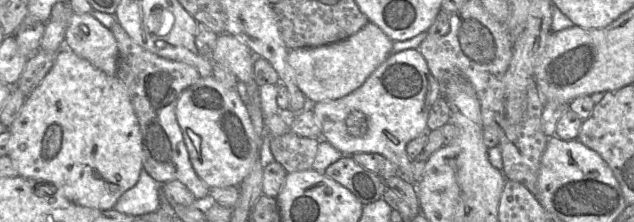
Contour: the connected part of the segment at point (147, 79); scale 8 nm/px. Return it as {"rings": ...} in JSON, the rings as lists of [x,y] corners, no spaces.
{"rings":[[[118,21],[112,26],[111,32],[118,46],[117,77],[128,91],[140,127],[143,169],[160,184],[180,181],[196,199],[209,196],[210,188],[192,166],[176,118],[176,105],[181,93],[201,78],[200,73],[189,64],[169,60],[144,49],[131,39]]]}

